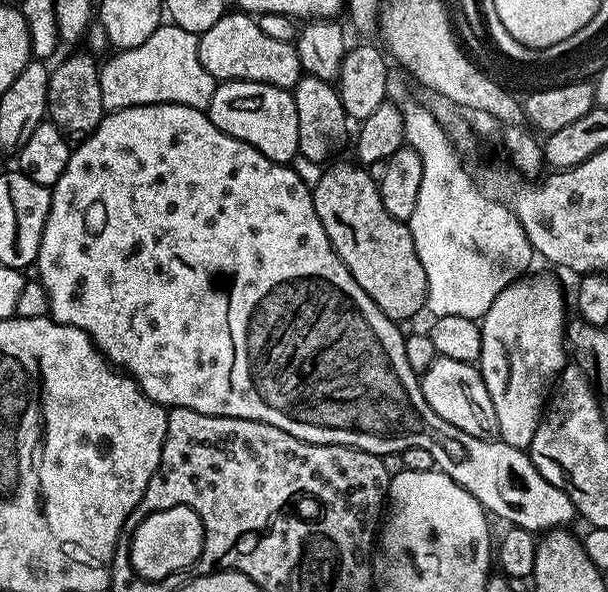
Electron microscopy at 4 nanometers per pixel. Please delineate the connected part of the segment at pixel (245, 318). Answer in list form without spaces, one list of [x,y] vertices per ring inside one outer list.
[[[148,104],[147,106],[129,106],[128,108],[106,112],[99,120],[98,126],[85,135],[78,143],[80,143],[79,146],[75,145],[71,149],[68,164],[64,168],[60,180],[52,187],[50,192],[50,211],[48,212],[48,220],[44,224],[44,232],[40,240],[40,252],[38,253],[38,261],[36,263],[36,271],[38,270],[36,278],[37,281],[44,284],[44,292],[48,292],[48,304],[50,305],[49,317],[53,318],[55,322],[75,326],[84,331],[92,339],[99,352],[109,360],[110,365],[119,367],[125,373],[129,374],[153,402],[159,402],[160,405],[167,408],[179,406],[180,408],[195,410],[201,414],[211,414],[213,418],[256,420],[264,424],[272,424],[276,428],[280,428],[284,432],[288,432],[305,442],[311,442],[312,444],[333,444],[334,446],[355,446],[358,450],[379,456],[388,453],[401,454],[402,451],[408,448],[425,448],[431,454],[435,467],[452,480],[456,480],[495,519],[497,519],[496,517],[503,518],[506,524],[510,526],[519,526],[525,530],[533,530],[535,532],[556,530],[571,525],[569,522],[573,518],[576,518],[576,511],[572,500],[563,490],[556,488],[556,484],[548,484],[548,480],[544,480],[544,476],[540,476],[540,472],[532,464],[532,460],[526,450],[517,450],[501,440],[468,436],[468,432],[460,432],[460,428],[448,424],[448,420],[444,420],[440,416],[436,416],[436,412],[432,412],[428,400],[424,400],[424,392],[422,391],[419,375],[415,374],[412,364],[408,364],[408,356],[404,356],[404,344],[406,340],[403,331],[398,331],[399,323],[384,313],[372,300],[372,296],[368,296],[364,292],[364,288],[360,288],[360,284],[356,284],[352,272],[348,272],[348,268],[342,263],[340,256],[332,248],[332,244],[324,232],[324,224],[320,224],[320,216],[316,216],[312,190],[305,186],[300,176],[296,174],[290,164],[268,160],[268,156],[264,156],[256,148],[252,148],[248,144],[244,144],[240,140],[236,140],[232,136],[220,132],[220,128],[216,128],[216,124],[212,124],[207,111],[188,108],[184,104]]]

